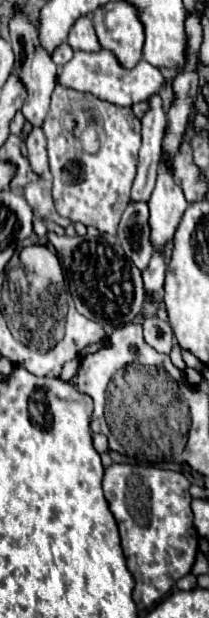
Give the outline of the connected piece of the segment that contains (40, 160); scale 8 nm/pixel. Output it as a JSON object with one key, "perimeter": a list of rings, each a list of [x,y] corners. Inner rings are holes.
{"perimeter":[[[33,127],[33,131],[27,137],[27,149],[29,149],[29,163],[35,173],[45,173],[49,169],[47,163],[47,141],[41,127]]]}

